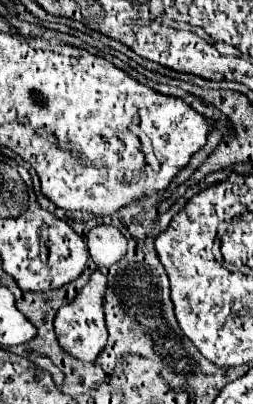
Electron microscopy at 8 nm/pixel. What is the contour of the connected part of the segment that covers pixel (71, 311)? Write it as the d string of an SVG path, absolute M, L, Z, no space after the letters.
M95 270L95 274L91 278L93 280L79 292L79 296L69 306L63 306L57 312L55 324L53 324L59 346L69 356L73 356L81 362L95 362L97 360L95 352L97 350L103 352L107 346L107 328L105 328L105 320L103 320L103 294L107 290L107 280L99 270Z

